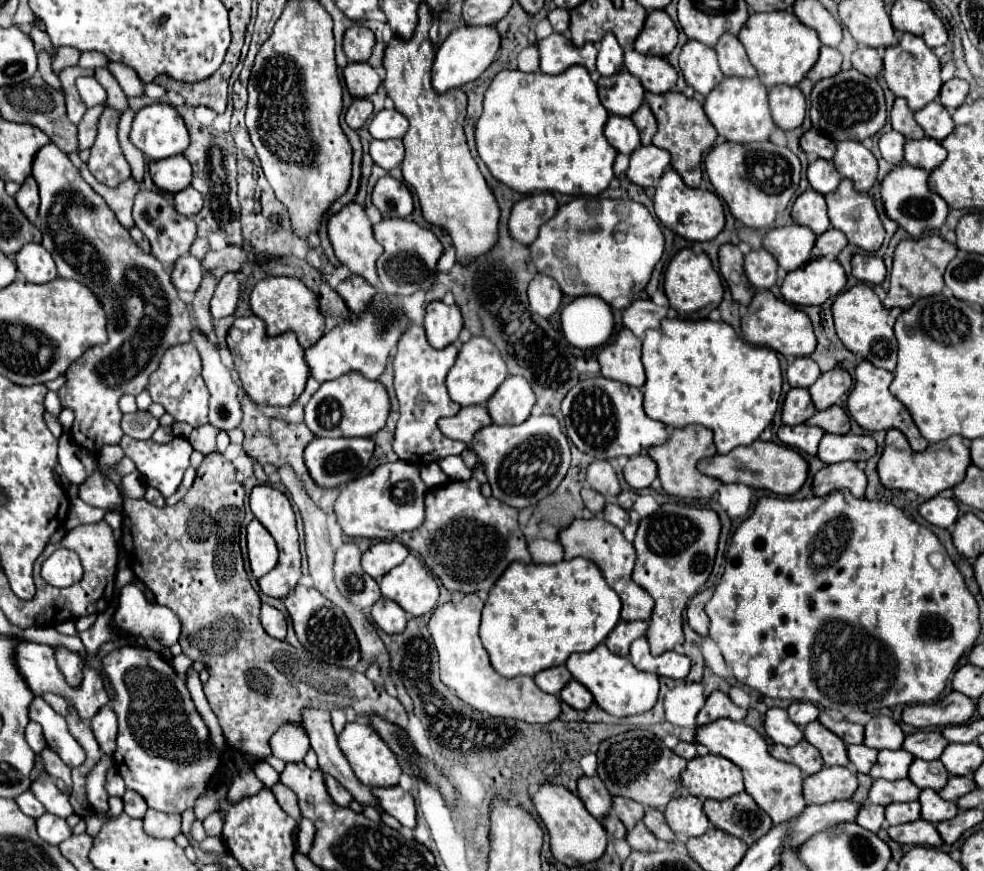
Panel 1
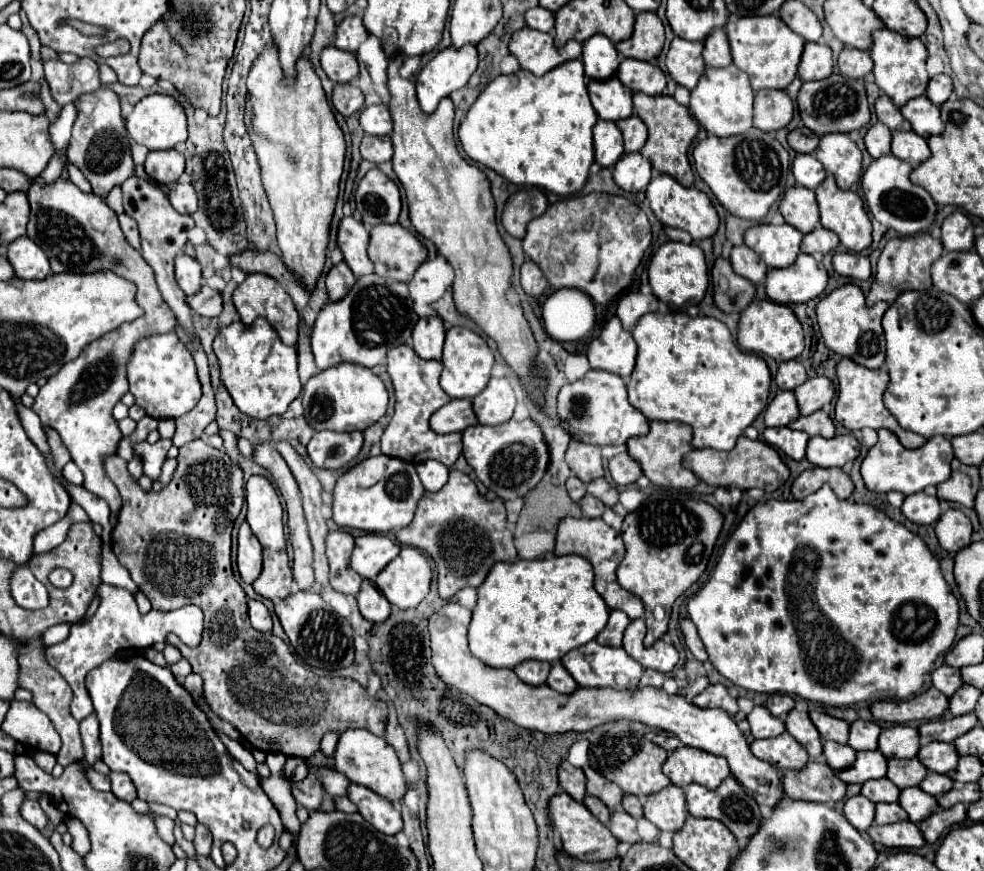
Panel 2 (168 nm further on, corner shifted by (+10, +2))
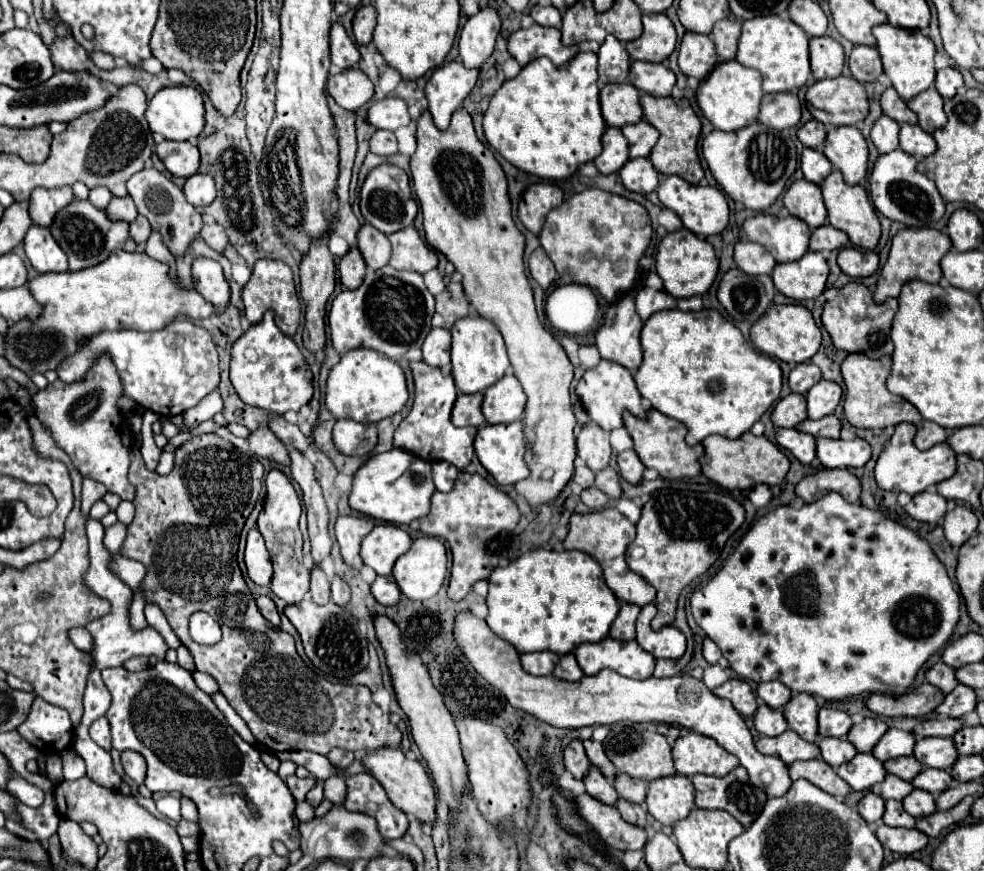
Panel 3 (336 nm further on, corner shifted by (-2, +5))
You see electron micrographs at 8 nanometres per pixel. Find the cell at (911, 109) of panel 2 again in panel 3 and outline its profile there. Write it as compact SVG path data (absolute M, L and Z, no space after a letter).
M935 88L921 92L921 96L909 100L907 106L919 116L919 126L929 134L937 128L943 128L947 122L947 116L943 112L943 98Z

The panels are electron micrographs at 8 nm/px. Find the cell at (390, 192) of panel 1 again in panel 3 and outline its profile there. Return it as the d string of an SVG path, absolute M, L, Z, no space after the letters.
M379 164L367 174L363 188L361 188L359 208L361 208L365 222L373 224L373 228L377 228L379 232L383 232L387 236L397 232L399 228L411 226L419 212L417 200L413 198L411 188L409 188L409 176L405 174L405 170L401 170L393 164Z

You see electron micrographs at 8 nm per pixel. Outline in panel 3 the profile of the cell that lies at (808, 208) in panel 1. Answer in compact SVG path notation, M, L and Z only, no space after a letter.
M797 180L789 186L789 190L783 196L785 208L807 222L811 228L823 226L827 220L827 208L823 204L821 188L807 180Z

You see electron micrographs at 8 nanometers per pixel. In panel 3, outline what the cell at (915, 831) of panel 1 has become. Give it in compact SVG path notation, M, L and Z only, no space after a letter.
M883 824L875 830L875 834L885 848L889 848L891 852L899 852L899 854L913 854L925 848L927 844L927 836L919 832L917 828L905 830L905 828L893 828L893 826Z

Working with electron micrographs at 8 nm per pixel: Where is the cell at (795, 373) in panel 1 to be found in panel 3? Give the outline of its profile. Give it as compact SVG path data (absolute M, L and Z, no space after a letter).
M813 362L797 364L789 374L791 392L797 392L797 394L807 394L811 386L815 386L819 380L821 380L821 370Z

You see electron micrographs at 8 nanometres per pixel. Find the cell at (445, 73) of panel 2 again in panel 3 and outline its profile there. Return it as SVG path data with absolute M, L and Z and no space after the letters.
M459 60L433 70L425 86L425 98L429 102L433 122L439 130L445 130L449 126L451 114L461 108L463 100L473 90L477 76L477 70L467 70Z

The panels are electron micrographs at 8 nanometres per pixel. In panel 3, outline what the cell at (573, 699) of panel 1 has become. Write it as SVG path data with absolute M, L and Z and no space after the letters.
M565 654L561 656L557 668L553 670L553 676L561 678L561 680L567 680L567 682L577 682L583 678L583 670L579 668L577 660L575 660L575 654Z

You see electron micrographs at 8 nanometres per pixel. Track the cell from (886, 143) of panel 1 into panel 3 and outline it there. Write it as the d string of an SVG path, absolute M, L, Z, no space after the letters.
M883 114L871 128L871 140L881 154L889 150L897 150L899 148L899 124Z

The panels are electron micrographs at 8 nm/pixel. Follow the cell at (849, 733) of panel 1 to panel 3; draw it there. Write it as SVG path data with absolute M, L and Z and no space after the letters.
M821 708L819 710L819 736L816 743L818 744L825 736L845 738L851 726L853 722L845 712L839 712L833 708Z

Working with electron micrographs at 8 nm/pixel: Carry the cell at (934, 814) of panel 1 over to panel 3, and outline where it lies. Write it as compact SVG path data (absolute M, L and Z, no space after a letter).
M913 790L909 796L905 796L903 798L903 808L913 818L923 818L923 816L929 816L937 810L933 794L929 794L925 790Z

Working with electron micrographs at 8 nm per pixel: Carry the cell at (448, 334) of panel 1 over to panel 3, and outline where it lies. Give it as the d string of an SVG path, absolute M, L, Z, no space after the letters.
M433 328L423 346L423 360L435 368L449 368L451 364L451 334L447 328Z

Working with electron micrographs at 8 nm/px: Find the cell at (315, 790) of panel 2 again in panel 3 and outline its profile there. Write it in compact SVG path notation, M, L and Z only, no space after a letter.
M287 776L287 786L289 786L289 790L291 790L291 794L293 794L293 798L297 800L297 802L301 802L301 800L305 800L305 794L313 788L313 784L315 784L315 778L305 778L305 780L301 780L301 778L297 778L297 776Z

